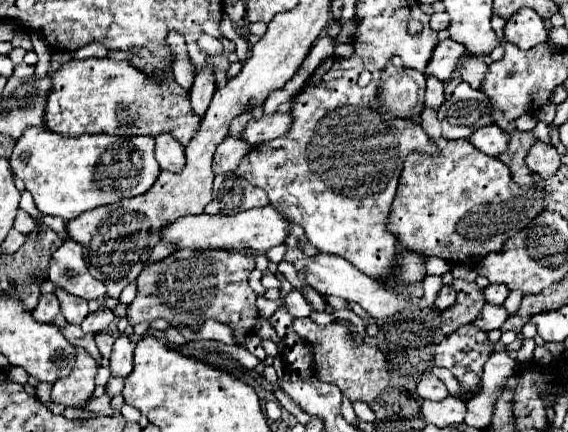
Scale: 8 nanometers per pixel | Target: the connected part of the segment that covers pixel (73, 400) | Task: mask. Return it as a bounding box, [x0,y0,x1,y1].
[51,347,97,407]

